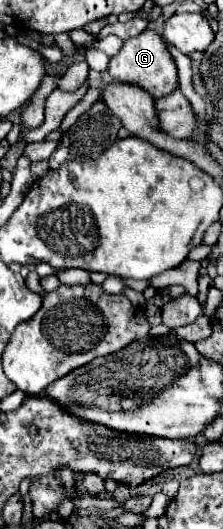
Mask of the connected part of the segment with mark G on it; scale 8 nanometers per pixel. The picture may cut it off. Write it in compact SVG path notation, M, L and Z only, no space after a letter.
M145 29L137 37L131 37L125 41L121 51L109 61L109 75L117 83L129 83L129 85L137 85L137 87L145 89L155 99L165 97L177 89L175 61L171 57L171 53L167 51L163 39L155 31L149 31L149 29Z

